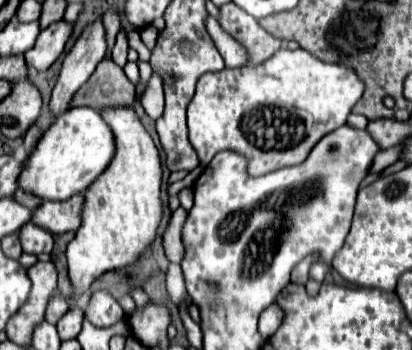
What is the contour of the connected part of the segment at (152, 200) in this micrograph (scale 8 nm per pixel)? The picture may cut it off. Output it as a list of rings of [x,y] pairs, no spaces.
[[[102,110],[102,114],[116,134],[116,160],[112,160],[112,168],[108,166],[108,170],[86,190],[82,226],[66,250],[68,274],[74,286],[72,306],[76,306],[78,298],[100,274],[128,268],[152,250],[164,218],[160,200],[162,164],[150,134],[144,130],[134,110]]]

